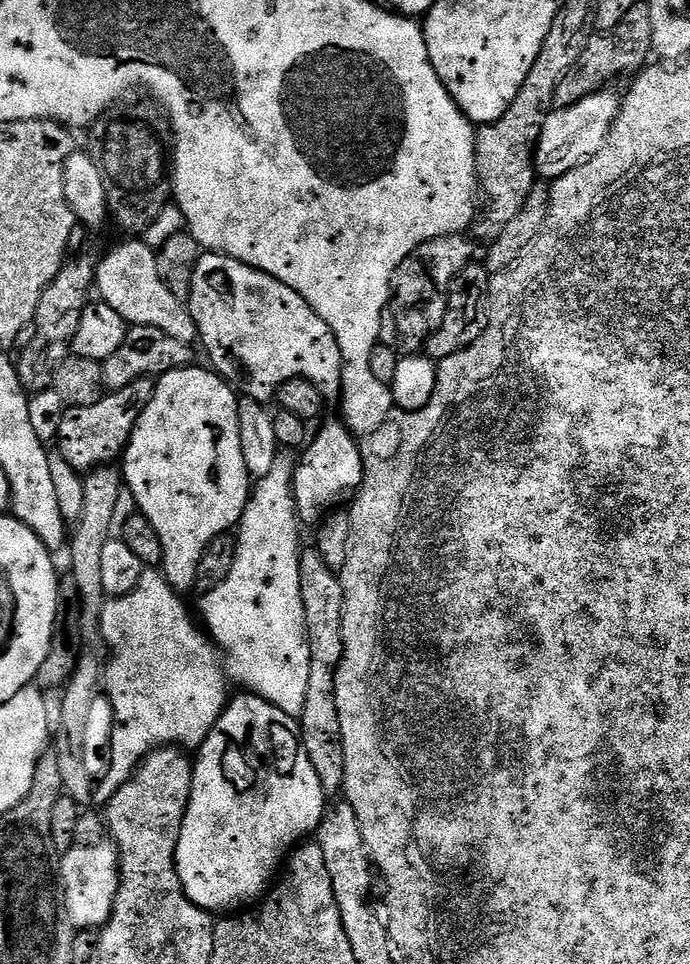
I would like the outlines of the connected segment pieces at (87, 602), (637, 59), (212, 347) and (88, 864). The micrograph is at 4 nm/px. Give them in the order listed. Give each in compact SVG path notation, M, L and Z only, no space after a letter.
M105 466L85 475L82 516L75 523L68 546L68 555L70 554L71 558L70 574L78 585L80 598L80 629L85 643L90 646L99 643L100 616L107 599L102 581L103 547L108 539L111 539L115 503L118 502L118 494L124 491L121 471L114 469L115 467Z
M637 6L630 10L630 14L626 14L626 18L622 18L622 22L618 22L618 26L614 26L614 30L593 35L589 39L586 50L582 50L582 58L578 58L562 82L558 82L552 103L556 108L574 106L587 96L605 91L619 76L631 77L639 73L649 63L648 58L652 55L650 18L644 6Z
M205 251L198 258L190 298L186 303L188 312L196 323L199 343L204 343L204 348L212 359L211 367L247 399L271 401L283 384L299 379L309 380L318 386L325 401L332 402L339 397L344 359L330 326L326 326L320 315L298 293L290 290L290 286L278 282L278 278L251 268L233 256Z
M105 842L98 846L73 846L60 856L60 882L68 921L76 930L100 930L112 916L114 898L120 885L120 856L116 845Z

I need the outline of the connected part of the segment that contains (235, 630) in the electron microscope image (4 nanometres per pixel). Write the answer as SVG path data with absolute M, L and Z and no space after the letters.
M288 454L277 455L274 462L274 470L270 474L259 477L255 481L254 487L250 492L250 503L242 514L238 525L238 535L236 536L236 557L234 558L234 570L230 570L230 578L222 582L212 592L205 592L199 597L200 612L204 615L204 620L208 623L208 628L212 631L212 636L216 639L218 647L224 651L224 664L228 667L228 672L240 684L245 684L249 693L262 697L263 700L269 700L278 710L297 718L302 714L302 706L306 706L306 686L310 683L310 646L308 645L308 631L304 625L304 607L302 606L302 578L300 577L300 554L302 545L300 545L300 528L302 521L296 515L296 497L292 495L292 485L294 483L294 467Z

